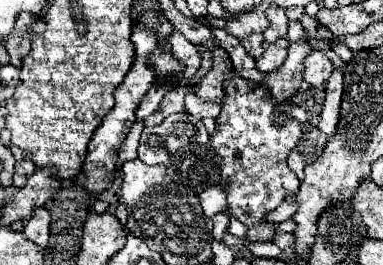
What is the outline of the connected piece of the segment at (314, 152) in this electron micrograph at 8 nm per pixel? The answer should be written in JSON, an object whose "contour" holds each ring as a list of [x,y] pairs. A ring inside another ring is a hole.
{"contour":[[[312,128],[310,132],[302,134],[302,138],[296,142],[294,150],[288,156],[288,166],[300,180],[304,176],[304,166],[314,162],[322,154],[326,142],[328,142],[328,136],[318,128]]]}

